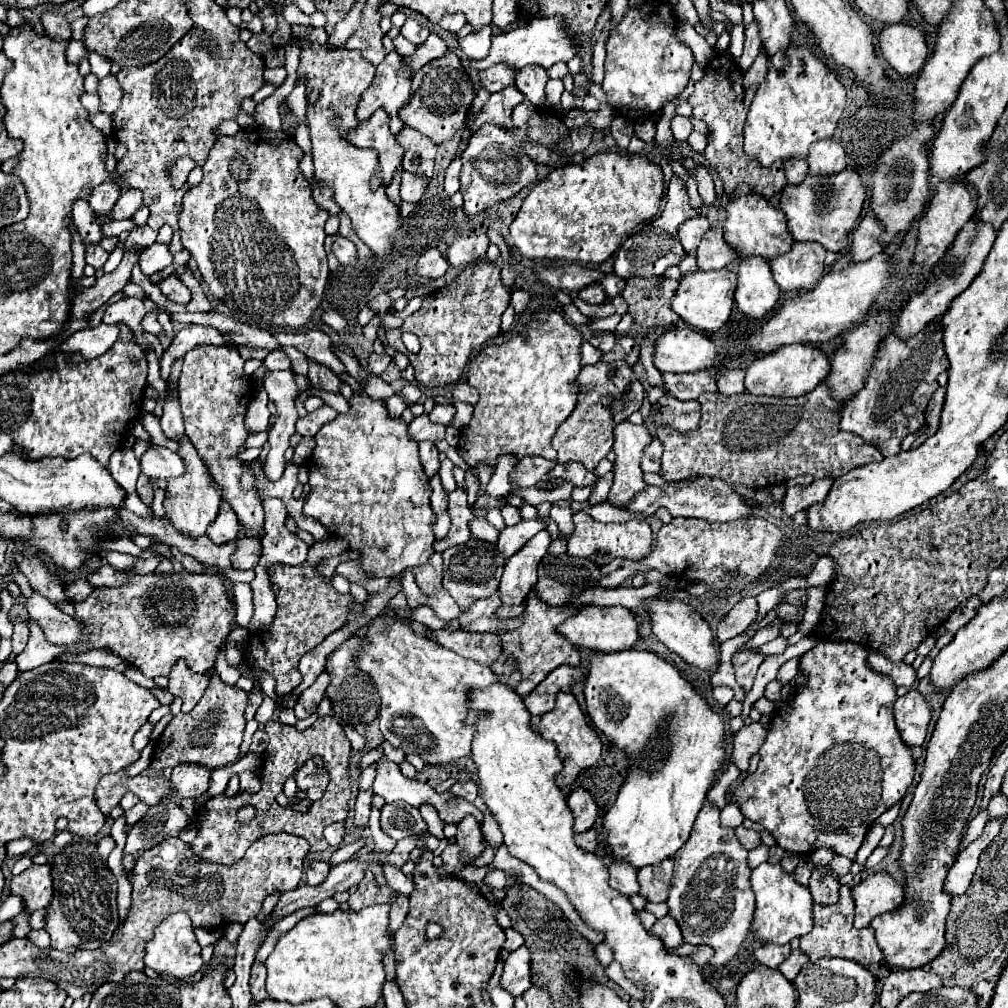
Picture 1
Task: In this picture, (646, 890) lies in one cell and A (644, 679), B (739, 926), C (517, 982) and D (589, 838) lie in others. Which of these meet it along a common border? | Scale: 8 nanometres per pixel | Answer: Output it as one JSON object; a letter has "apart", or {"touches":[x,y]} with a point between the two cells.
{"A":{"touches":[655,863]},"B":{"touches":[671,879]},"C":"apart","D":"apart"}

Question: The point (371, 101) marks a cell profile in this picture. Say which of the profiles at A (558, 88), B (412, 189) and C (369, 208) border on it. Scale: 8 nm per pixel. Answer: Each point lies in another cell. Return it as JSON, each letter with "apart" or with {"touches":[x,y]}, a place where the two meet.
{"A":"apart","B":"apart","C":{"touches":[364,92]}}

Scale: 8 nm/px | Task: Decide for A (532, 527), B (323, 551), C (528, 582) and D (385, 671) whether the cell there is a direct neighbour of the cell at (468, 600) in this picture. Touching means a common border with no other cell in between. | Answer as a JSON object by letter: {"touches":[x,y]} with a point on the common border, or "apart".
{"A":{"touches":[500,552]},"B":"apart","C":{"touches":[501,575]},"D":"apart"}

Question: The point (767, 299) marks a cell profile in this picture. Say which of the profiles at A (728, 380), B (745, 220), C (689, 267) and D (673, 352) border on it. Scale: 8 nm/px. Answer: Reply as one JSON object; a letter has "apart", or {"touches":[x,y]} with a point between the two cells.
{"A":"apart","B":{"touches":[756,255]},"C":"apart","D":"apart"}

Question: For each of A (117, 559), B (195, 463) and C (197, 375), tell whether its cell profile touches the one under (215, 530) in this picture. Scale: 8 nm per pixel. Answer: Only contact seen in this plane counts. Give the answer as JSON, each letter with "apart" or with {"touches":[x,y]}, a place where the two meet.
{"A":"apart","B":{"touches":[215,518]},"C":{"touches":[233,510]}}

